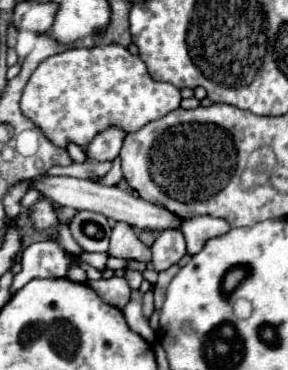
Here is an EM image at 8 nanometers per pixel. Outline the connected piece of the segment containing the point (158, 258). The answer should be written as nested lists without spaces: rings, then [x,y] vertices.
[[[169,229],[161,231],[157,241],[151,247],[153,251],[153,269],[155,271],[165,271],[171,265],[179,263],[179,259],[185,255],[185,239],[179,229]]]

